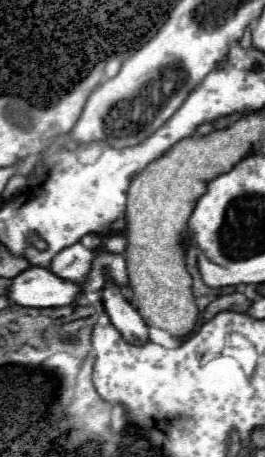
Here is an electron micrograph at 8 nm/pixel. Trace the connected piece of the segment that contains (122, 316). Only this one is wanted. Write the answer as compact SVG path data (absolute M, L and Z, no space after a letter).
M107 279L103 287L103 307L115 325L115 329L129 341L129 343L145 343L147 341L147 325L141 319L139 311L123 297L119 285L113 279Z

